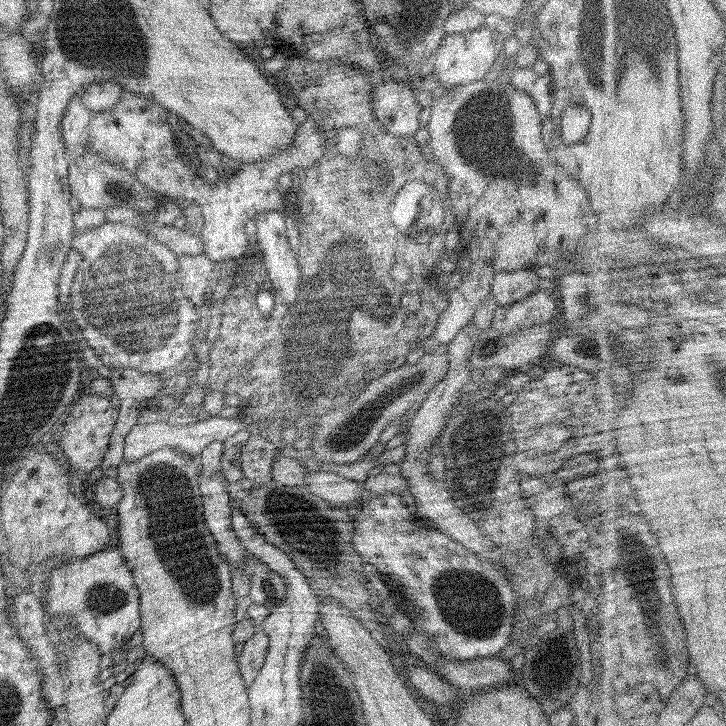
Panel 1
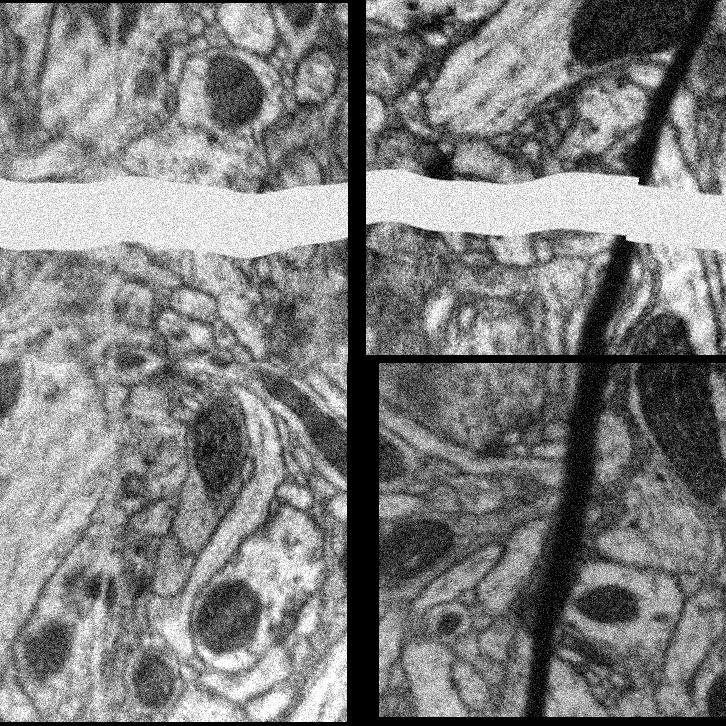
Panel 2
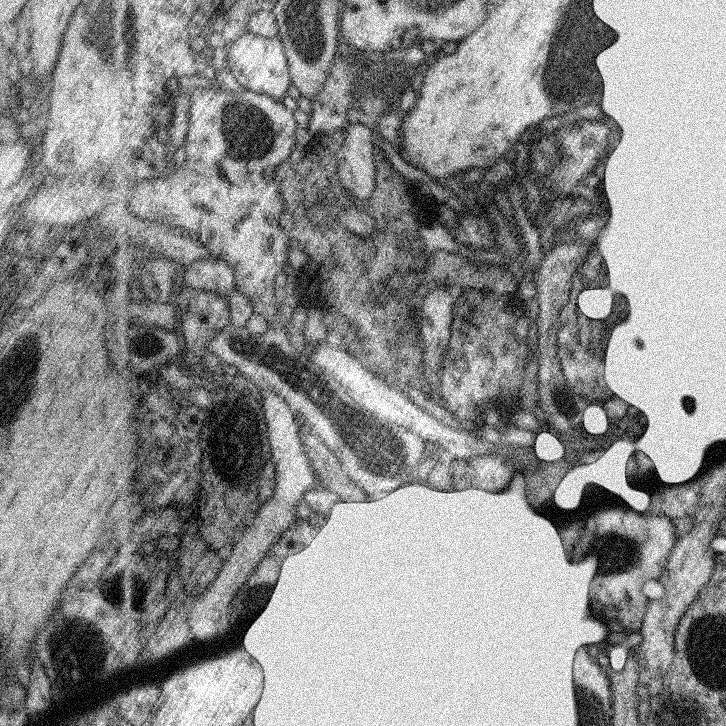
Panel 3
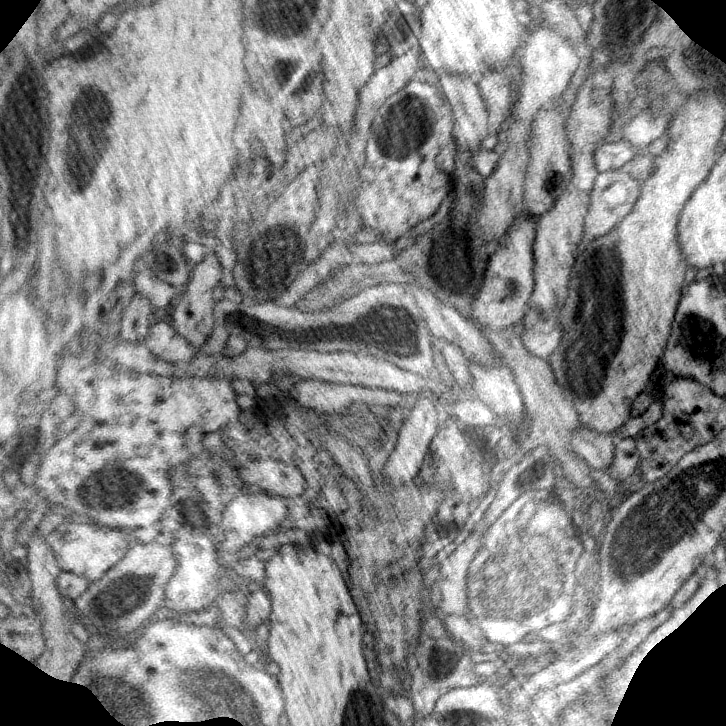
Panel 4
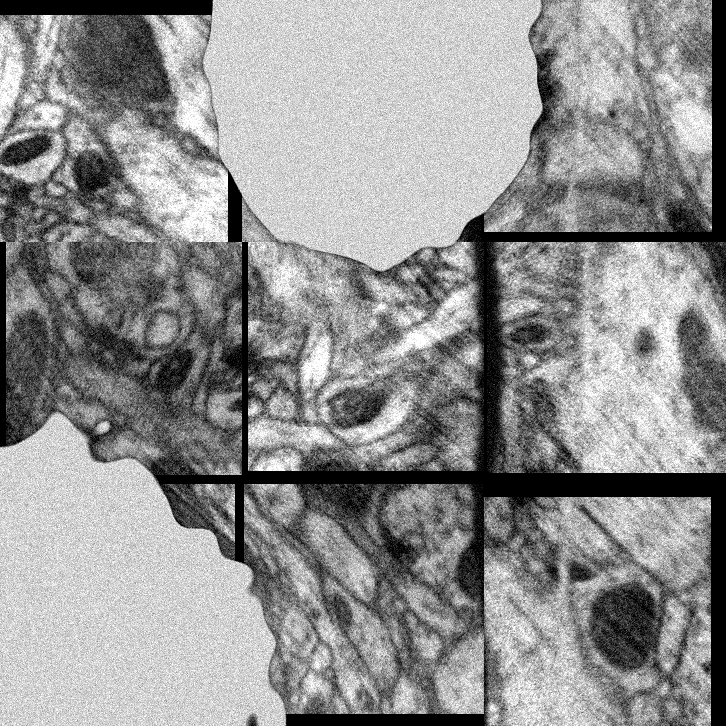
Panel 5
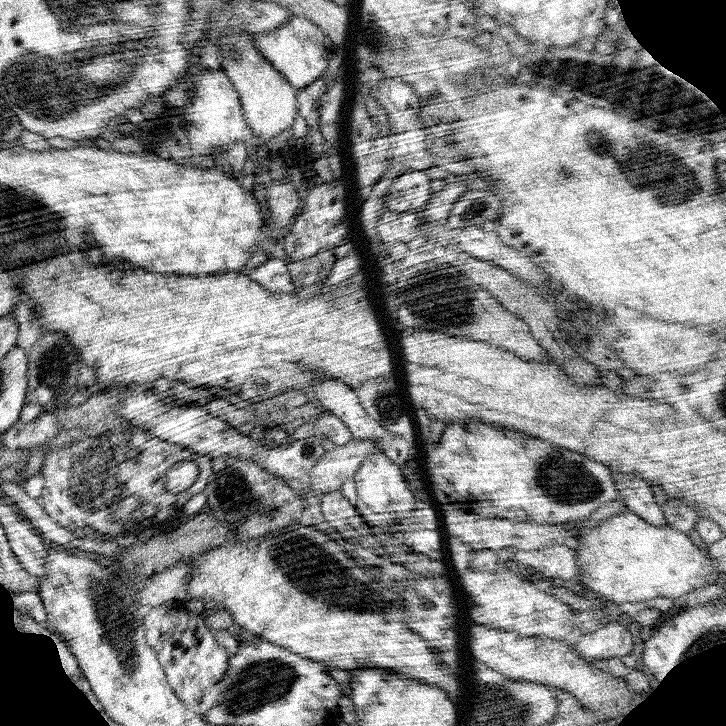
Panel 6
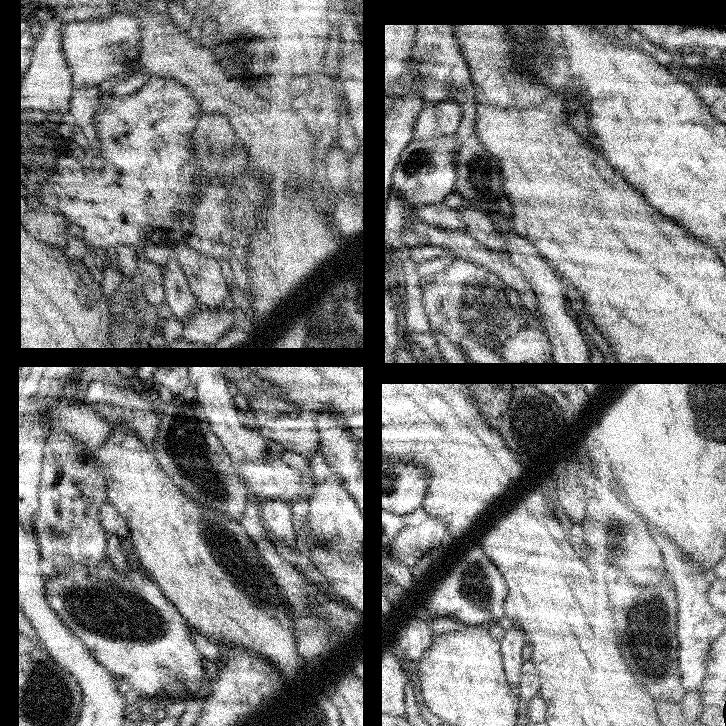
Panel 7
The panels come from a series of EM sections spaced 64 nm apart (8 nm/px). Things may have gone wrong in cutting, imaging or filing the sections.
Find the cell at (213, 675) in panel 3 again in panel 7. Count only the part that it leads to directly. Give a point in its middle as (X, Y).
(465, 680)

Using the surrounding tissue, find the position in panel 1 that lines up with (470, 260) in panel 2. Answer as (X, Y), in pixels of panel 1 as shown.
(262, 252)

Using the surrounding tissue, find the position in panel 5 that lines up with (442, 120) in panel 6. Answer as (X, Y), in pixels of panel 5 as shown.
(540, 222)

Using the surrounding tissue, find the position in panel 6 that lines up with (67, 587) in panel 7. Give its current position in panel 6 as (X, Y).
(209, 702)

